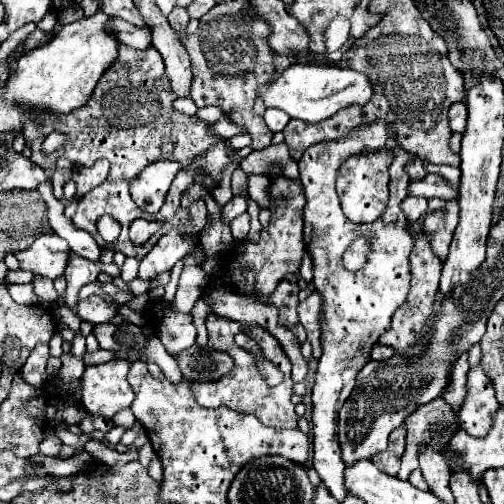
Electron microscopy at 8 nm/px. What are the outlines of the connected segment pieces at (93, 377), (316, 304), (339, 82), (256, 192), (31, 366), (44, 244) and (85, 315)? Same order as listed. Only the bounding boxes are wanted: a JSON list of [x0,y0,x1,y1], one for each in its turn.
[[81,359,135,417],[299,289,323,357],[257,63,371,123],[247,175,269,207],[21,345,49,385],[15,233,71,279],[79,295,122,323]]

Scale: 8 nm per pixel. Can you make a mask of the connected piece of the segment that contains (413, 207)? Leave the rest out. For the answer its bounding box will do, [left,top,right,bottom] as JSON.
[401,197,427,223]

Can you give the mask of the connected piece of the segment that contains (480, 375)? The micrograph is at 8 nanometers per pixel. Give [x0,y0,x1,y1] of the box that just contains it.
[457,367,497,437]

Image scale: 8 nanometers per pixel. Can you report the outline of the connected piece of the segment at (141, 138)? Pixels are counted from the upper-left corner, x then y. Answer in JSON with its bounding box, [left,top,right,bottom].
[25,43,223,255]

